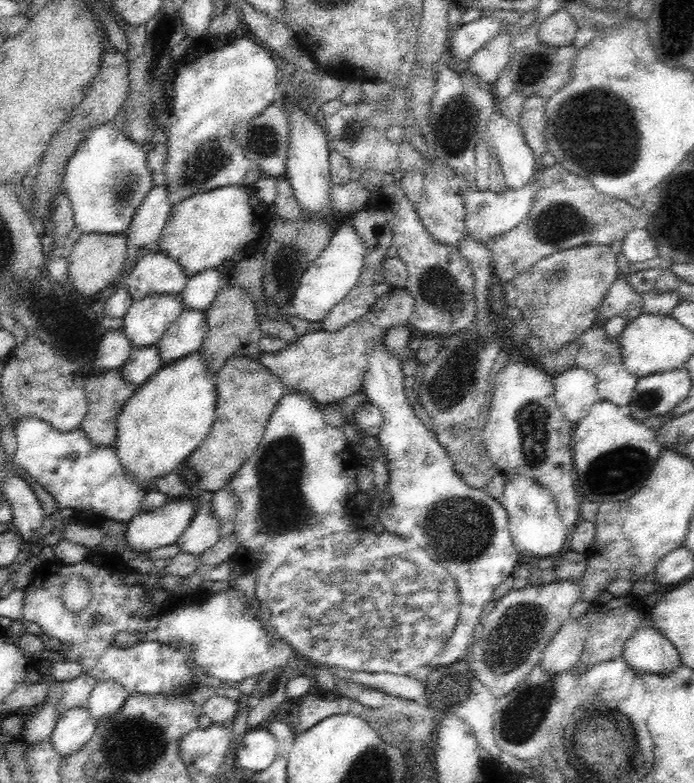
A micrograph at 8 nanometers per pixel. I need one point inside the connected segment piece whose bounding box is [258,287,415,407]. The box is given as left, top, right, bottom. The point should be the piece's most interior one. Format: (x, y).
(328, 366)

